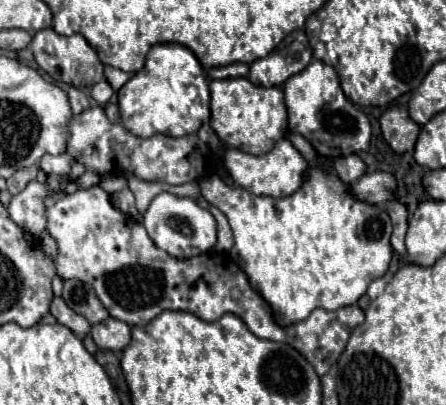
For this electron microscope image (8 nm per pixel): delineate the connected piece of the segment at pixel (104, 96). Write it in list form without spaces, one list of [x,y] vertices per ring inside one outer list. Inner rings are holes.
[[[99,81],[99,83],[95,83],[95,85],[91,87],[91,97],[93,97],[99,105],[105,105],[111,95],[113,95],[113,89],[111,89],[111,85],[109,85],[107,81]]]

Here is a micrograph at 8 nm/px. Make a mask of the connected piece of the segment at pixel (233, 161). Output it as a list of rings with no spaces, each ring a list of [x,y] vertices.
[[[279,139],[273,145],[273,151],[265,155],[249,155],[245,151],[233,151],[233,147],[229,147],[225,149],[223,159],[225,159],[225,169],[229,171],[231,179],[237,185],[241,185],[243,189],[255,195],[265,195],[265,197],[283,197],[283,195],[295,193],[301,187],[303,175],[309,167],[309,163],[301,157],[301,153],[287,139]]]

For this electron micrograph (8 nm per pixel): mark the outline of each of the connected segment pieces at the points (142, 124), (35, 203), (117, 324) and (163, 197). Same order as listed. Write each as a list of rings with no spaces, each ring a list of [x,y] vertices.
[[[153,45],[147,53],[145,67],[137,71],[119,91],[121,123],[137,137],[153,137],[157,133],[183,137],[197,133],[201,123],[209,121],[210,91],[207,85],[203,67],[185,45]]]
[[[31,181],[19,195],[11,197],[7,205],[7,213],[19,227],[29,231],[31,235],[43,237],[47,225],[45,205],[43,205],[45,197],[49,197],[45,183]]]
[[[109,317],[91,327],[91,337],[101,349],[123,351],[131,339],[131,327],[119,319]]]
[[[161,193],[151,201],[149,209],[143,215],[143,227],[159,249],[167,251],[171,257],[177,259],[209,253],[217,243],[217,223],[209,209],[199,207],[193,199],[181,199],[171,193]]]

